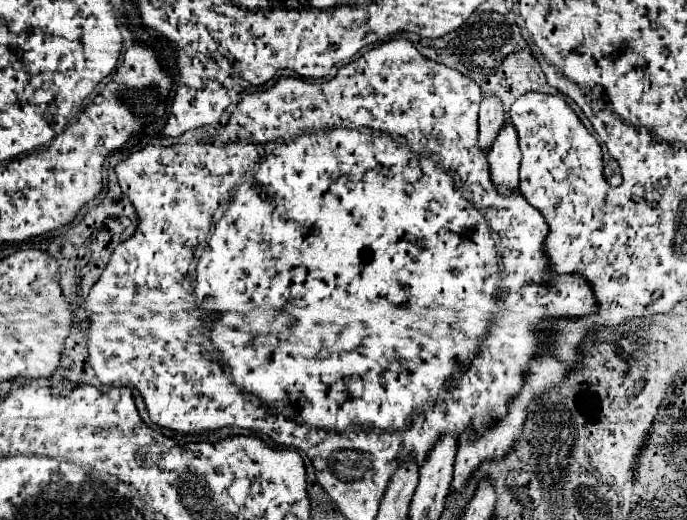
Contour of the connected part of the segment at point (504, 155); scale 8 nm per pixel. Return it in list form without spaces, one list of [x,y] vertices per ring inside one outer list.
[[[506,121],[498,131],[490,153],[488,153],[490,173],[500,193],[508,193],[518,187],[518,169],[520,169],[520,149],[518,133],[512,121]]]

